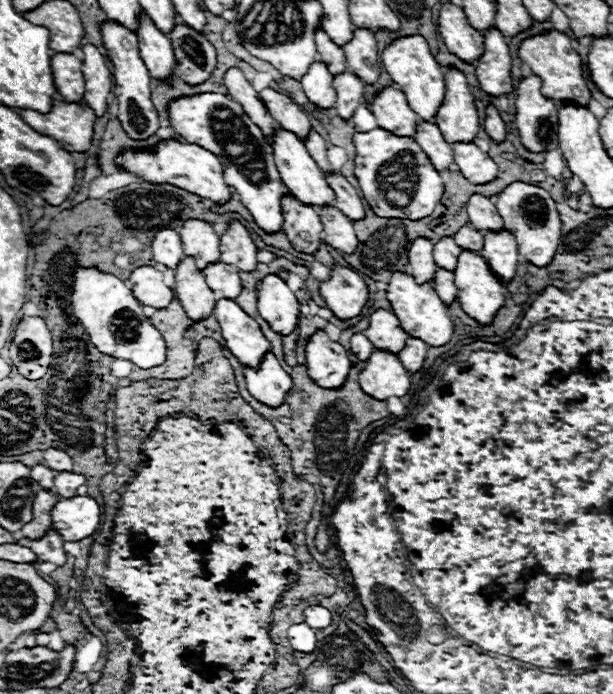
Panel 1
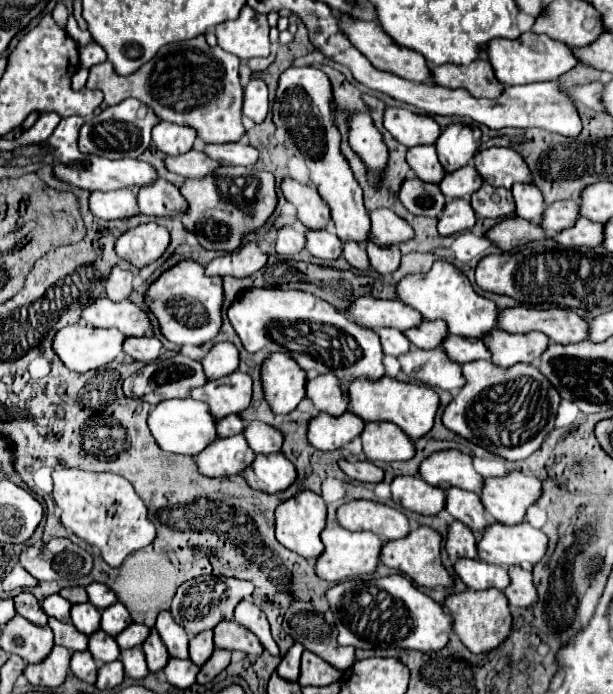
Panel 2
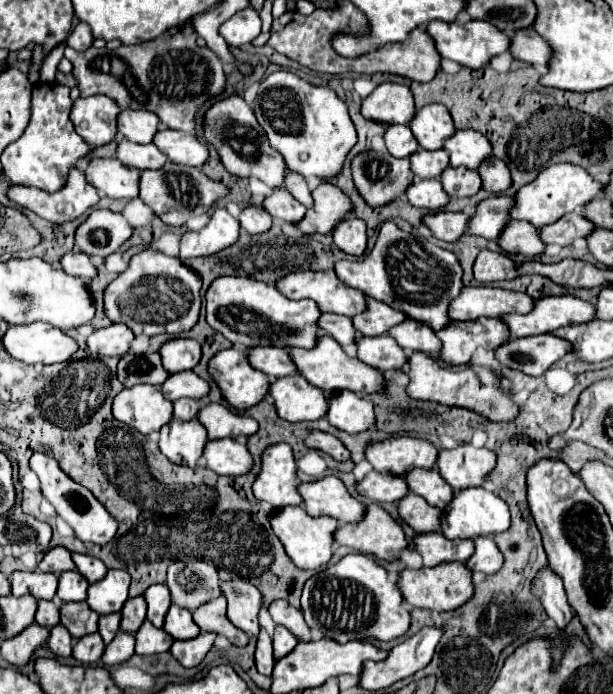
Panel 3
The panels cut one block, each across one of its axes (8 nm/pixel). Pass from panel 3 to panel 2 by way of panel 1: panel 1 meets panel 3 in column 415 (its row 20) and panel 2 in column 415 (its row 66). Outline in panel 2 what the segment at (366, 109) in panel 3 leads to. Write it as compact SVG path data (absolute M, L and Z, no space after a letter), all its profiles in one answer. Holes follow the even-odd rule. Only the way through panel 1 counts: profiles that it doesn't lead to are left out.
M394 106L386 108L384 126L400 144L408 148L420 144L434 144L442 130L428 114L416 114L412 110Z

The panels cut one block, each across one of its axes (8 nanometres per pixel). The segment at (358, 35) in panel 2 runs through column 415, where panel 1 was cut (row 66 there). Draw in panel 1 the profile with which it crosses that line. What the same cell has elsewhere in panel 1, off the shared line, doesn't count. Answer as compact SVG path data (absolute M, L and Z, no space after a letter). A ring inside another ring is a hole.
M58 52L50 58L56 92L64 100L80 102L84 96L84 78L82 78L82 60L76 54Z

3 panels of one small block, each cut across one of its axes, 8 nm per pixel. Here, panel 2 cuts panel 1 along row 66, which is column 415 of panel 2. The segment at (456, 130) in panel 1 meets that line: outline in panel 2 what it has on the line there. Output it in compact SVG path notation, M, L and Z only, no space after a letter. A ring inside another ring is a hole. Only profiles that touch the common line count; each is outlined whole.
M366 422L362 432L364 454L372 462L406 462L416 454L414 442L390 422Z

